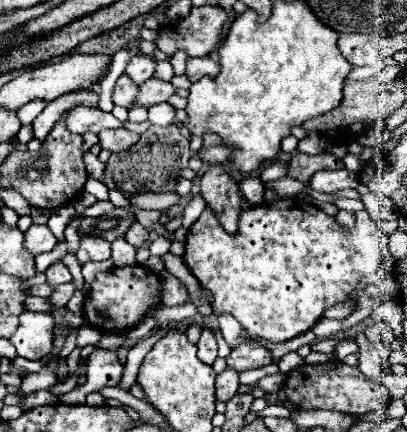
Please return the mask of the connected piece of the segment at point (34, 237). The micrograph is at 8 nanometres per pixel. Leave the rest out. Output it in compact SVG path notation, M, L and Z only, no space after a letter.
M32 224L28 230L26 230L26 248L36 256L40 252L48 252L52 250L58 240L56 236L50 232L50 228L46 224Z

